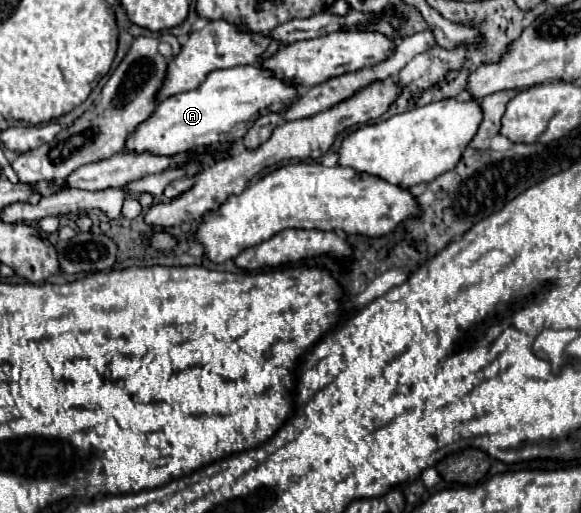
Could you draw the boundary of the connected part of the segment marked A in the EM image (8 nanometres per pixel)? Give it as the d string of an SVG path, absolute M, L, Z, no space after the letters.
M259 64L215 70L195 90L165 98L165 102L161 102L157 110L127 138L125 148L133 152L151 150L153 154L167 156L199 146L213 146L221 140L235 142L247 134L261 110L271 106L271 112L283 112L293 104L297 94L299 88L295 84L277 78Z

